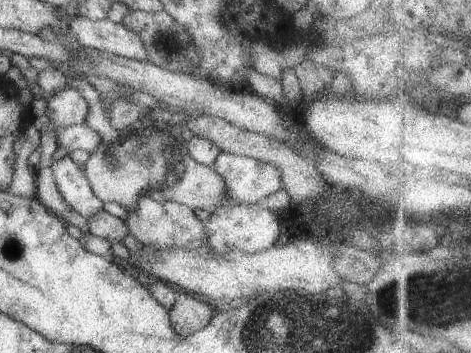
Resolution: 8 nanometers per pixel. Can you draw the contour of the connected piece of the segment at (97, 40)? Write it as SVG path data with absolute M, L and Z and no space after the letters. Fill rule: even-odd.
M74 16L68 30L80 46L133 60L145 59L146 48L141 39L122 24L115 24L108 18L92 21L84 16Z

